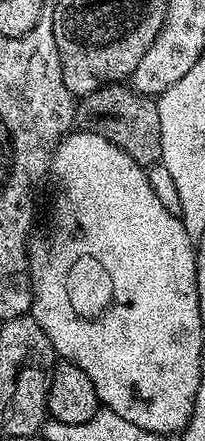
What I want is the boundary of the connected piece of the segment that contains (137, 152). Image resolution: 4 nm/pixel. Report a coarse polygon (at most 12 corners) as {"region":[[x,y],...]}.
{"region":[[116,82],[76,103],[74,123],[133,162],[160,163],[158,103]]}

